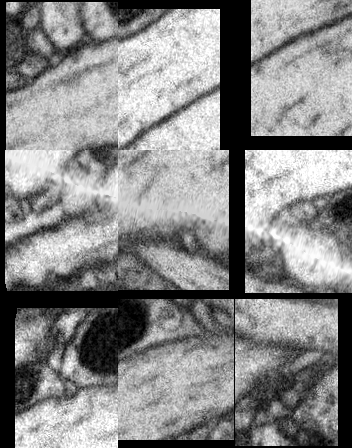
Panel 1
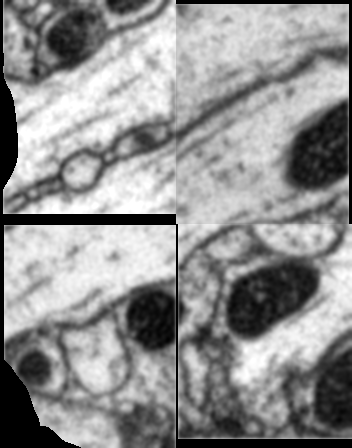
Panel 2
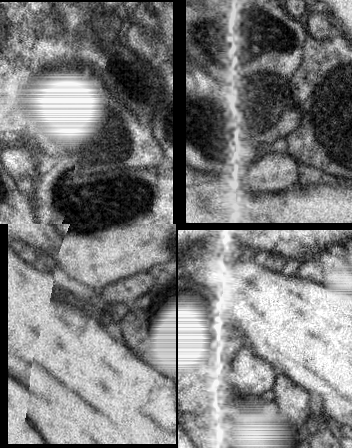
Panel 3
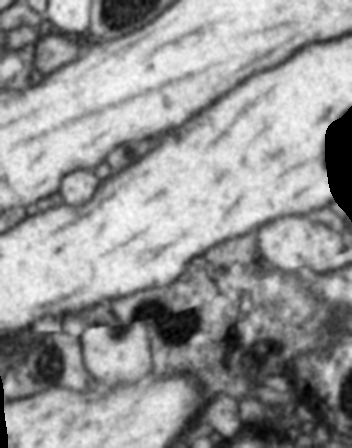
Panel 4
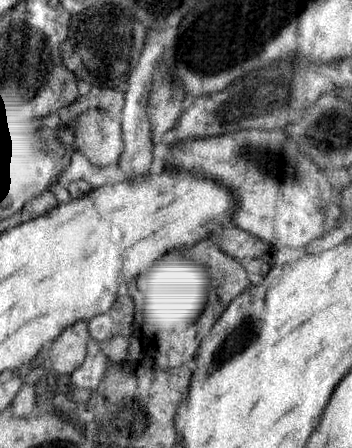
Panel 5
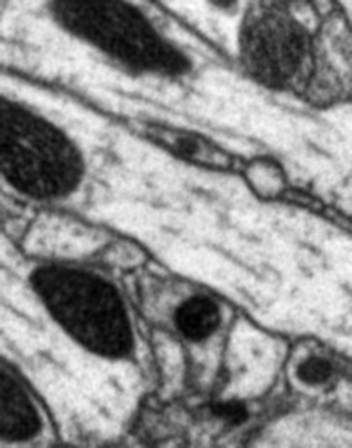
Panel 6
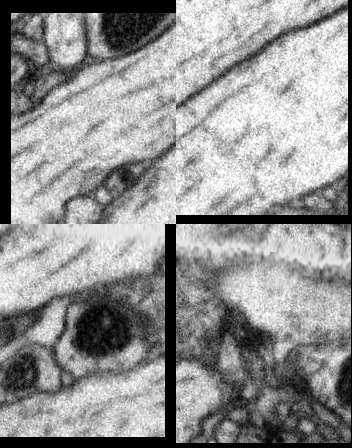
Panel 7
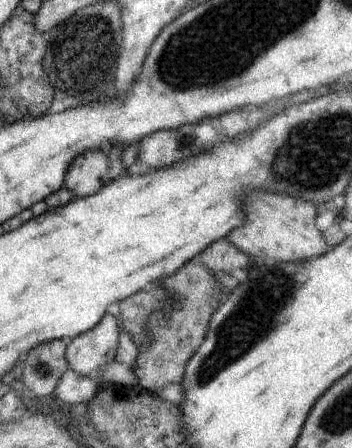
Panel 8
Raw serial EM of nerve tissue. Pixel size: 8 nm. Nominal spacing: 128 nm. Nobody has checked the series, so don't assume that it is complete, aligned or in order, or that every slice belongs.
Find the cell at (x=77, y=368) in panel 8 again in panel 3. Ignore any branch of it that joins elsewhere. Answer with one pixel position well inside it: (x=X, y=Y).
(x=255, y=376)

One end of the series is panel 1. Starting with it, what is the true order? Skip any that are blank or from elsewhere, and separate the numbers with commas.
1, 7, 4, 2, 6, 8, 5, 3

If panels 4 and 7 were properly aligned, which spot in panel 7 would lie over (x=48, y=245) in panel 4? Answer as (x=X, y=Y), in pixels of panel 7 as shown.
(x=46, y=244)

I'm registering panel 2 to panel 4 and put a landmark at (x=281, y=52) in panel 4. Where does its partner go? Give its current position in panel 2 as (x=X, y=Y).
(x=274, y=52)

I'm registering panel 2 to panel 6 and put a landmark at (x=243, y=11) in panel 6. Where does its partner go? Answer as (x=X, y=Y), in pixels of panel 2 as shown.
(x=110, y=1)

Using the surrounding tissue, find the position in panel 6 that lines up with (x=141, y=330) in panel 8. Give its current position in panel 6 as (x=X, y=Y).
(x=210, y=330)

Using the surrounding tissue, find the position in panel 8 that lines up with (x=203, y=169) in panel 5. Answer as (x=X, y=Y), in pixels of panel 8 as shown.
(x=185, y=183)

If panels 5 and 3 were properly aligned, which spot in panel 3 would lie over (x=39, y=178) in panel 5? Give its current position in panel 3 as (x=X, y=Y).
(x=322, y=241)

